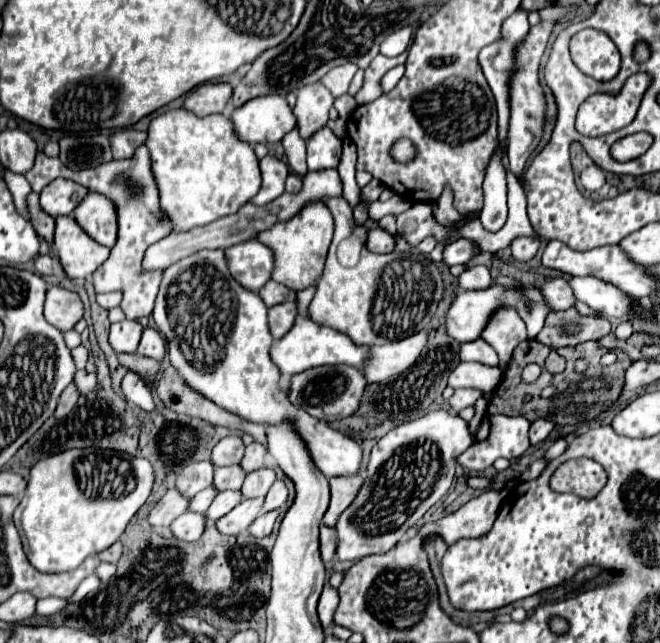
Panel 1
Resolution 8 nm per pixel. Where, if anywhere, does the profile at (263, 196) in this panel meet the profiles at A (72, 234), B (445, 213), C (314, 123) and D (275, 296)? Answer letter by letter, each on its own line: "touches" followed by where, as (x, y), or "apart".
A: apart
B: apart
C: apart
D: apart

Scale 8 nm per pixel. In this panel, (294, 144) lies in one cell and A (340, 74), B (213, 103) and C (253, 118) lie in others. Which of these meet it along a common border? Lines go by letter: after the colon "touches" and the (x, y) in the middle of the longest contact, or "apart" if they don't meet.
A: apart
B: apart
C: touches (286, 134)

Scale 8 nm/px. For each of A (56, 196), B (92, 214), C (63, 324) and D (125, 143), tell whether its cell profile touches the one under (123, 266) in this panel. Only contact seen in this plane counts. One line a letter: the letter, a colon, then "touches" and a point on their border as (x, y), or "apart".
A: touches (68, 179)
B: touches (116, 211)
C: apart
D: touches (132, 156)

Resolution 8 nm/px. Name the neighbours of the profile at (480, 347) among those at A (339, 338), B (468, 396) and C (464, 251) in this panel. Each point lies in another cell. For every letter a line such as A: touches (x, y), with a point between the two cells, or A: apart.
A: apart
B: apart
C: apart

